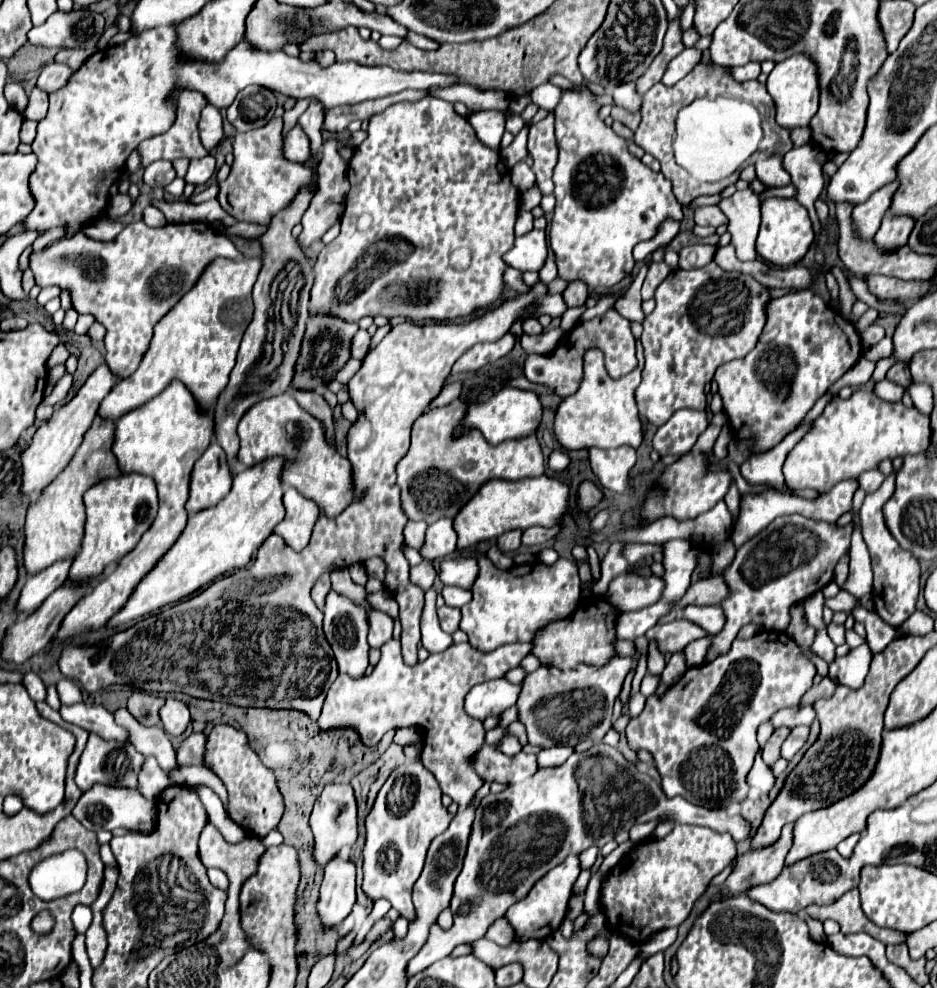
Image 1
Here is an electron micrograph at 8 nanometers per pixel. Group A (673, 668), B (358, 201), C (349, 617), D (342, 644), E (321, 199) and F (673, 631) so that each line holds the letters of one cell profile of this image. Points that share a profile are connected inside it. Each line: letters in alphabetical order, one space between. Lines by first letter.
A
B
C D
E
F

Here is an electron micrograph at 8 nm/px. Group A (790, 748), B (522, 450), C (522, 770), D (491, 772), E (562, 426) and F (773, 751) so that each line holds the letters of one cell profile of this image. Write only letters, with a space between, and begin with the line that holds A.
A
B
C D
E
F

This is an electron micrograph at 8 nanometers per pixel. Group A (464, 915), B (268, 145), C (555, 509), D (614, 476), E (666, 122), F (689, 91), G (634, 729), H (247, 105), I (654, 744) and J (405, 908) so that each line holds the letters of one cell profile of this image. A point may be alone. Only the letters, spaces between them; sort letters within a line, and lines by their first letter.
A
B
C
D
E F
G I
H
J

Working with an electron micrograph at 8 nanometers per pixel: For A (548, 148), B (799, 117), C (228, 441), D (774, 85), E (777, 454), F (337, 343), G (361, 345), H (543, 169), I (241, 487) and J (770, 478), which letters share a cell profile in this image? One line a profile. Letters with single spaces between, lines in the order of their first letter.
A H
B D
C
E J
F
G
I

